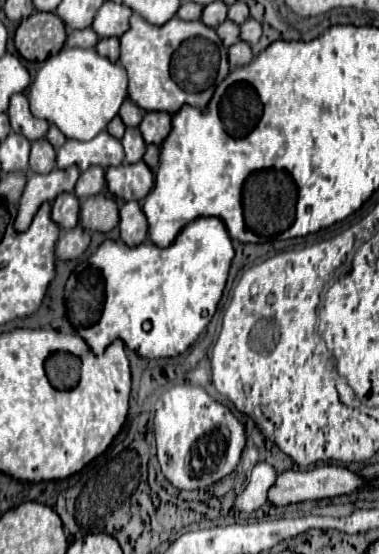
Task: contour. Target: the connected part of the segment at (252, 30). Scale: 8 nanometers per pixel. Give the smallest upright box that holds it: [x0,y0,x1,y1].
[241,19,261,45]

